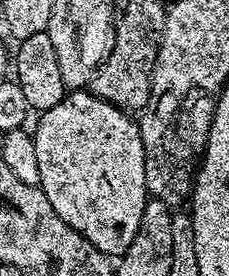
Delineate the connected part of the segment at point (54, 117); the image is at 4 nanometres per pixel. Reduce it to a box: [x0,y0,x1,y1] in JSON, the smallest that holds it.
[32,89,150,256]

